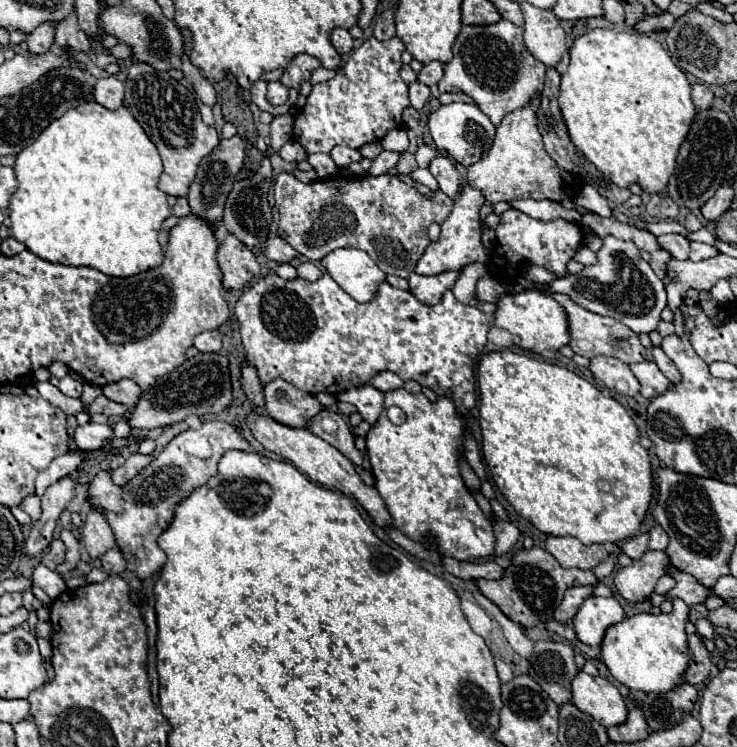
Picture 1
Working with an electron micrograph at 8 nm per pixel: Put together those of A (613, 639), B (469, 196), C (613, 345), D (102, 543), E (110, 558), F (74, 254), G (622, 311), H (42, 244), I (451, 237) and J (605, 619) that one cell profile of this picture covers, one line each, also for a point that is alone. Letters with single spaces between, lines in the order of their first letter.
A
B I
C
D
E
F H
G
J

